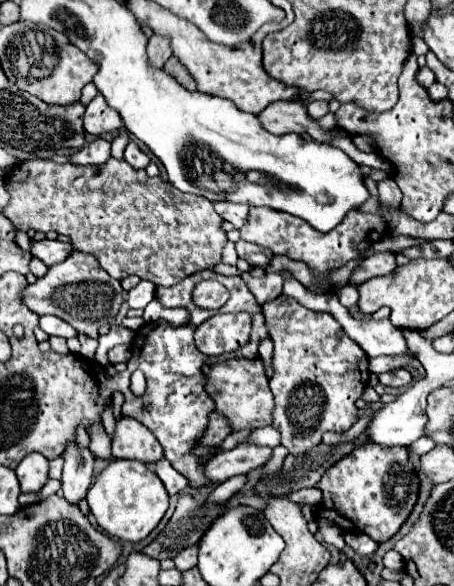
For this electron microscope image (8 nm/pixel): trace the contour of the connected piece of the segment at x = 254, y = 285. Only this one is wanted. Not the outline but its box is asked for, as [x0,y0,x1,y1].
[246,274,284,304]

